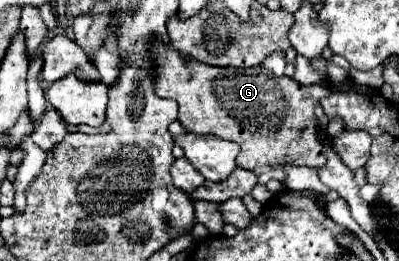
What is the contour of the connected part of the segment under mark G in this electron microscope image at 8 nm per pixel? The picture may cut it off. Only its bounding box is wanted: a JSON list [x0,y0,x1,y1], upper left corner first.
[151,39,329,169]

